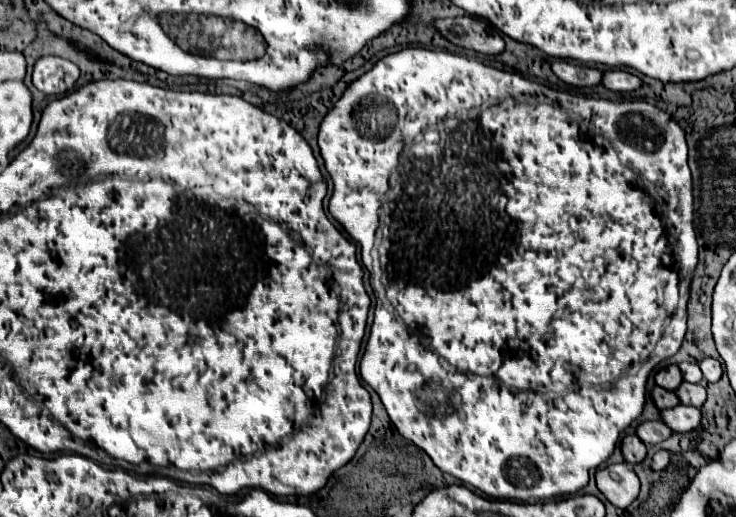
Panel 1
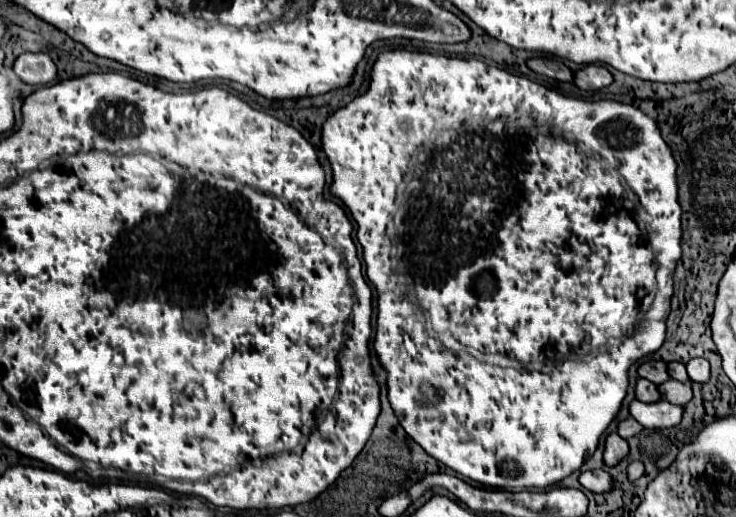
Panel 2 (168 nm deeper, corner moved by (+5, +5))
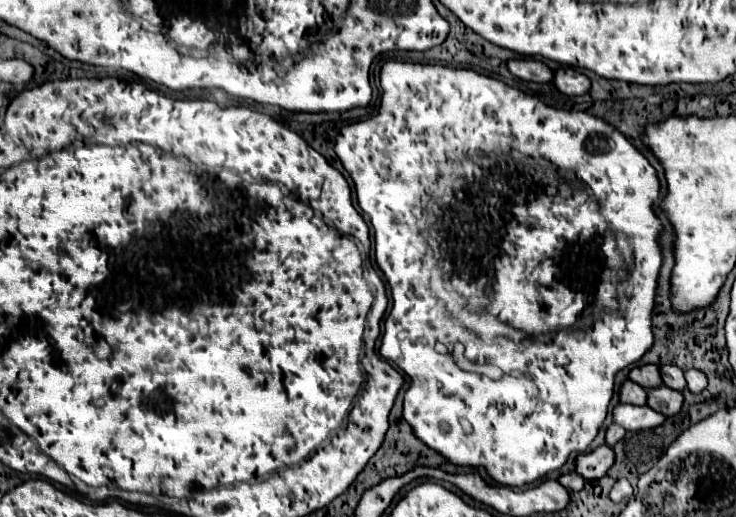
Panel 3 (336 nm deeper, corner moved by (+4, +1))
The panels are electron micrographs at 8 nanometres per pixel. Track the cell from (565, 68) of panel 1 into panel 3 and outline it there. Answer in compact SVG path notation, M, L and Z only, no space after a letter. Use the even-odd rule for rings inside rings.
M510 59L508 69L512 75L534 83L550 83L550 77L554 77L554 71L546 63L532 59Z

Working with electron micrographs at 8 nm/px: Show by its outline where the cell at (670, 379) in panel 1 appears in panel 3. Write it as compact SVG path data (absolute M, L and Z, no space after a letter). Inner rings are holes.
M638 365L634 367L628 377L642 385L644 389L654 389L654 387L660 387L662 385L662 377L660 377L660 367L658 365Z

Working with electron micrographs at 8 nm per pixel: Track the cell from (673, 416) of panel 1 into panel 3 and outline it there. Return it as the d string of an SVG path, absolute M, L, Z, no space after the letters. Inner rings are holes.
M620 403L614 409L614 423L618 423L620 427L624 427L626 431L642 431L642 429L652 429L662 425L666 417L654 409L650 409L648 405L638 407L638 405L628 405L628 403Z

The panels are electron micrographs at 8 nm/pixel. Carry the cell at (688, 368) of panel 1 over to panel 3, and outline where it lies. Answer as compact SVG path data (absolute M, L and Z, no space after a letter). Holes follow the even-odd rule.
M662 365L662 367L660 367L660 373L662 373L662 379L664 379L664 385L666 385L666 387L678 389L678 391L684 391L684 389L686 389L684 371L678 369L676 365Z

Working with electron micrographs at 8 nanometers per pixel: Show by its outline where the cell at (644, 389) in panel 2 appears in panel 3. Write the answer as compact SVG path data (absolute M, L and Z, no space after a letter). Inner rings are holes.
M624 381L624 385L620 387L620 401L622 403L632 403L632 405L646 405L646 389L642 389L638 383L634 381Z

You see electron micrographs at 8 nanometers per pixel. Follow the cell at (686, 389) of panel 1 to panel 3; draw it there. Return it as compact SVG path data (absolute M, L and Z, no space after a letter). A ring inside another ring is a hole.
M666 385L648 391L648 405L656 411L662 411L666 417L676 415L682 409L682 403L684 403L684 395Z

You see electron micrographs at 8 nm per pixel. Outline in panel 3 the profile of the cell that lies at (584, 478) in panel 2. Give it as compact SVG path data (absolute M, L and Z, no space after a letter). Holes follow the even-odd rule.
M576 473L562 475L558 481L560 481L566 489L570 489L570 491L580 491L580 489L584 489L584 485L586 485L586 479L584 479L584 477L578 477Z

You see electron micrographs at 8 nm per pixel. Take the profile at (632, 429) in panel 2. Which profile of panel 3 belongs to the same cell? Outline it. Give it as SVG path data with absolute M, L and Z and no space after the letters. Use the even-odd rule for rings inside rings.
M612 423L612 425L606 429L606 443L608 443L610 447L614 447L618 441L622 441L624 435L626 435L626 431L624 431L620 425Z

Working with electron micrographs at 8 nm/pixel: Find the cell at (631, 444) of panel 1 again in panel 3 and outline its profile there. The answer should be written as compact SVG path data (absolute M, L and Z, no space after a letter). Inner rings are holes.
M602 445L592 453L580 455L576 459L576 471L588 481L604 477L612 465L614 465L614 449L608 445Z

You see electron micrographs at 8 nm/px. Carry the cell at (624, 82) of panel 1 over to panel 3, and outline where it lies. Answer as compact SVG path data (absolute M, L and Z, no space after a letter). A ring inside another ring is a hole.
M562 67L554 73L554 85L564 95L584 95L586 91L590 91L592 81L584 73L578 73L576 69Z

